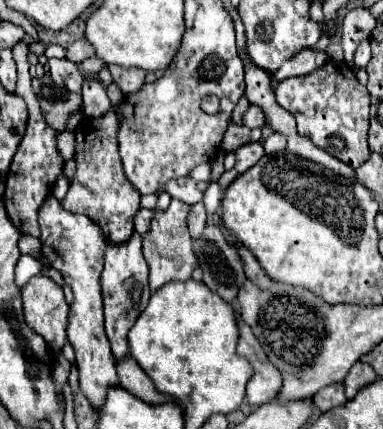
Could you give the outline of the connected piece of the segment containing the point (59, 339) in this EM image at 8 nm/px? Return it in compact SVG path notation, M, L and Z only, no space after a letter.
M36 275L22 289L24 317L32 331L46 339L53 352L60 352L67 342L68 303L62 287L50 277Z

